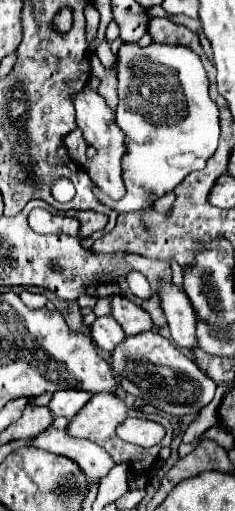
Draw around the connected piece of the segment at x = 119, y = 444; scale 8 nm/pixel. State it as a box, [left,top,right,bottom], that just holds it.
[68,392,162,474]

